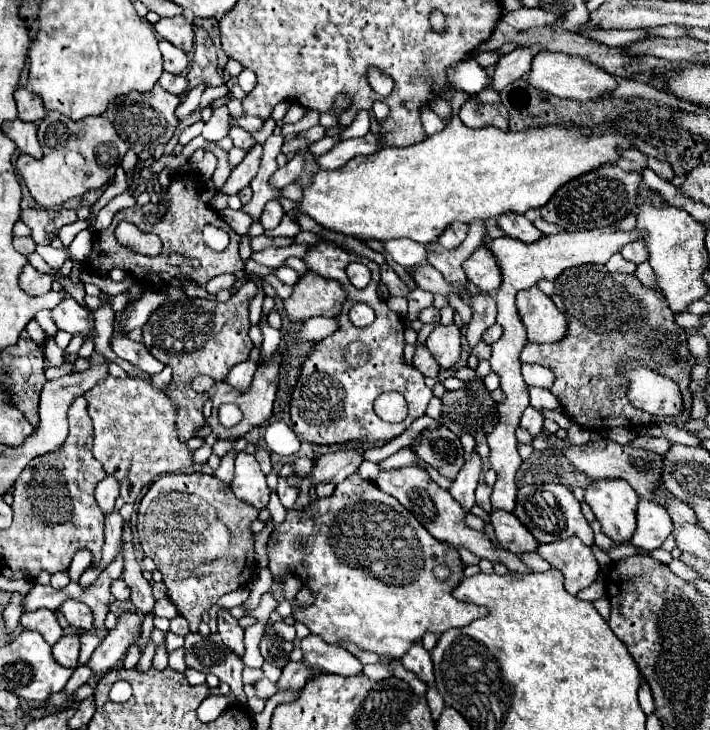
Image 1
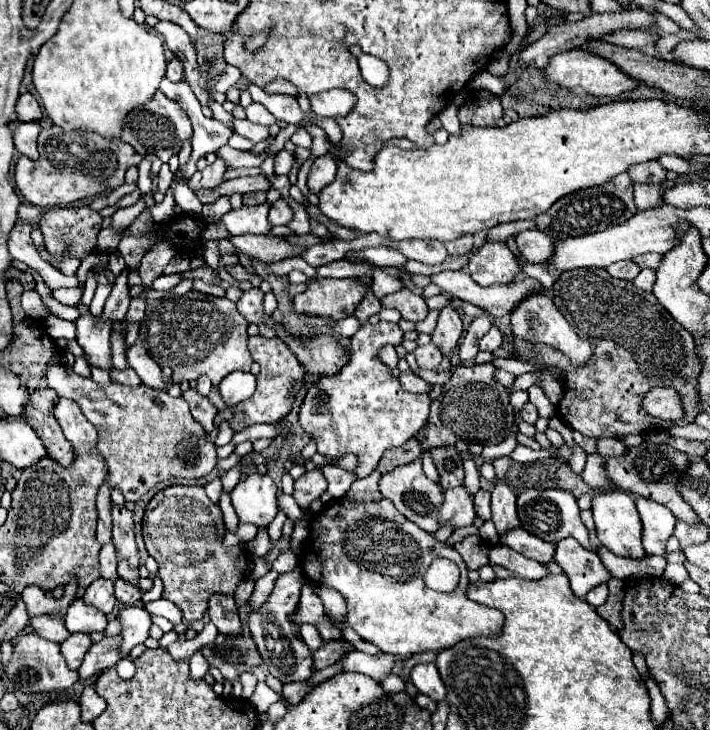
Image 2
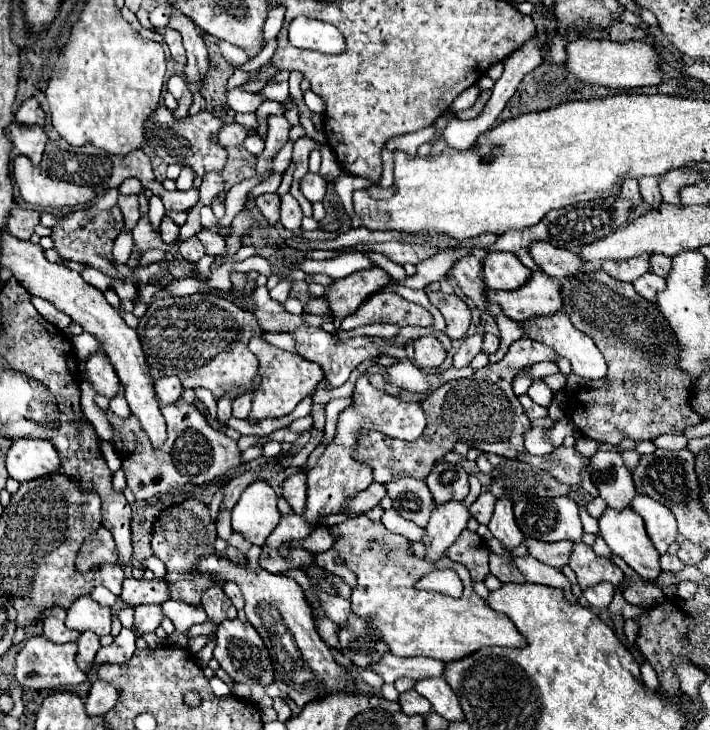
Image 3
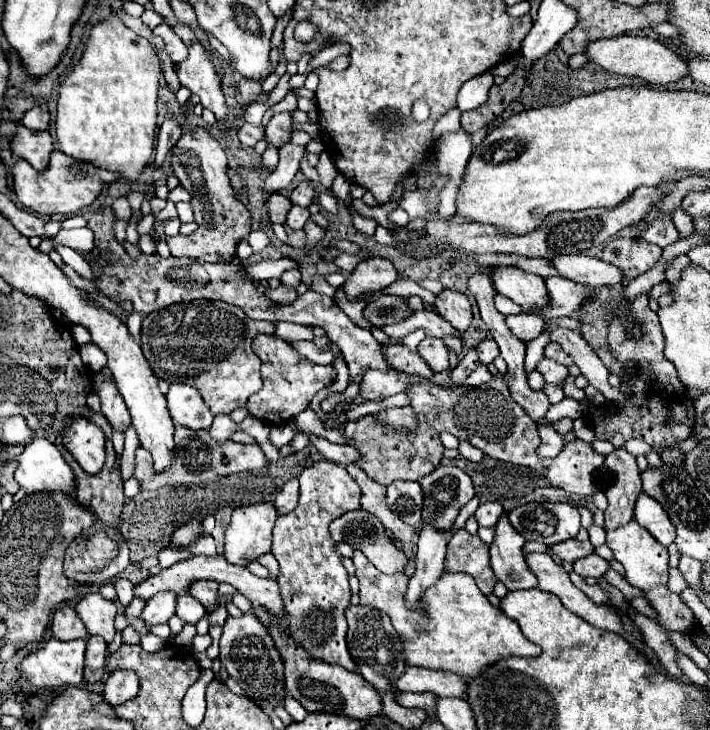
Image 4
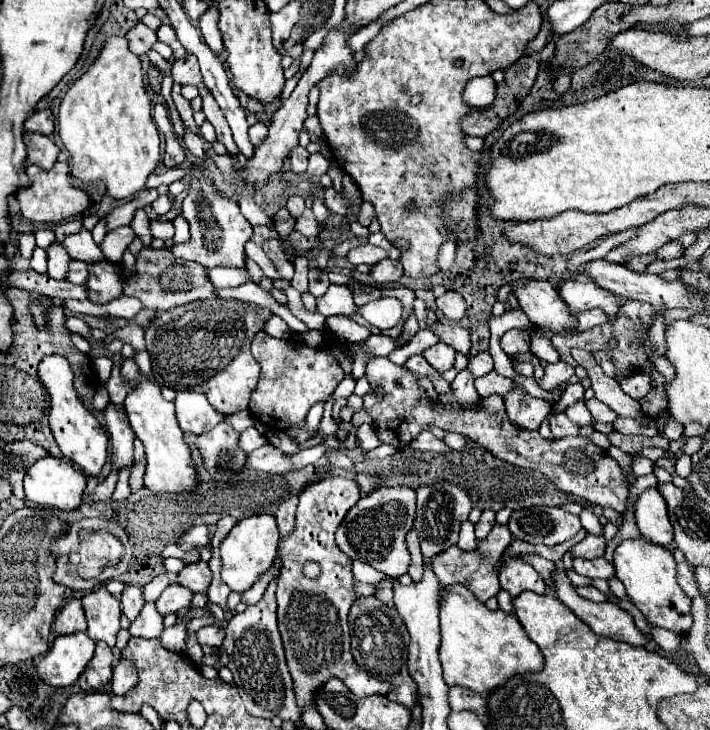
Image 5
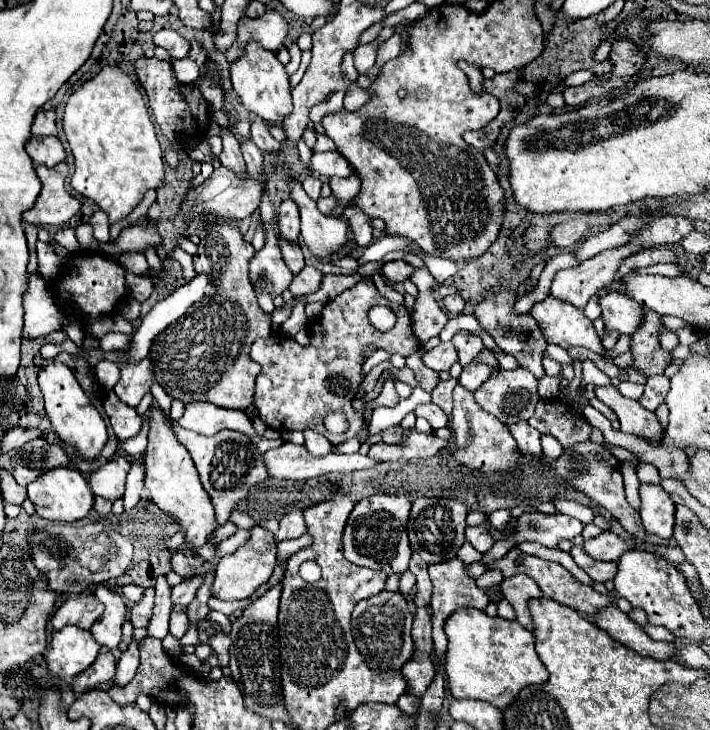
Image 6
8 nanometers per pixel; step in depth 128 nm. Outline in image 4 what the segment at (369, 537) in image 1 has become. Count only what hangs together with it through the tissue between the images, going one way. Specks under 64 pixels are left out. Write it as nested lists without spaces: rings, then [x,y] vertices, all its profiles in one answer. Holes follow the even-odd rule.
[[[354,552],[356,578],[360,582],[360,604],[372,604],[392,618],[394,628],[404,640],[404,656],[410,666],[424,666],[432,670],[454,672],[466,680],[480,676],[492,664],[510,658],[534,658],[540,656],[540,646],[524,638],[516,620],[508,618],[500,608],[494,608],[488,598],[478,590],[476,582],[468,574],[442,574],[426,596],[426,614],[416,614],[406,608],[404,592],[408,576],[404,572],[382,574],[362,552]]]

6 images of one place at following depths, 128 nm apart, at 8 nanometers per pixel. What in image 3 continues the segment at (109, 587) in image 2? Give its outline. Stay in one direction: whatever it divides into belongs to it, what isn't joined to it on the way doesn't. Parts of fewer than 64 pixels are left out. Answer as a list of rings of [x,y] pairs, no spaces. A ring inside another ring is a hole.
[[[96,586],[90,594],[92,594],[94,600],[96,600],[98,604],[102,604],[102,606],[112,606],[112,604],[116,602],[116,596],[114,596],[108,588],[104,588],[104,586]]]

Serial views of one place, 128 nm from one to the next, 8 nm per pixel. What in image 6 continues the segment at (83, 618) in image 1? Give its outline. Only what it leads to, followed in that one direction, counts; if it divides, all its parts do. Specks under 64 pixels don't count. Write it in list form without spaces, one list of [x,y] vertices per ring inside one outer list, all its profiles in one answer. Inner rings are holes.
[[[98,586],[94,596],[104,604],[104,612],[92,624],[90,632],[96,638],[96,642],[114,650],[122,640],[122,624],[126,622],[126,602],[118,592],[106,586]]]

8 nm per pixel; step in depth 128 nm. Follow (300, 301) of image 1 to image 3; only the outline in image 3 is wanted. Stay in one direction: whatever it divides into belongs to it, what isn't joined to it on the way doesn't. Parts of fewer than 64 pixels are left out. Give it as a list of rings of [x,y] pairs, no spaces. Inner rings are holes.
[[[372,266],[368,270],[360,270],[352,276],[336,280],[326,294],[332,314],[334,314],[336,329],[340,329],[342,320],[354,314],[364,300],[368,300],[378,290],[386,288],[390,282],[392,278],[378,266]]]

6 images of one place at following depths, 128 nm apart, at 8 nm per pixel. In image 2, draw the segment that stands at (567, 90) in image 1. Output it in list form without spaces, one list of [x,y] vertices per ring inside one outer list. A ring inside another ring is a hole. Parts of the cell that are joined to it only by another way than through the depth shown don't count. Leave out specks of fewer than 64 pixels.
[[[572,48],[566,52],[560,52],[556,56],[552,56],[550,64],[544,68],[544,74],[548,80],[566,86],[570,90],[576,90],[580,94],[592,94],[592,96],[608,96],[608,98],[618,98],[620,94],[634,90],[636,86],[640,86],[638,80],[630,78],[628,74],[624,74],[618,66],[614,66],[610,60],[584,50],[584,48]]]

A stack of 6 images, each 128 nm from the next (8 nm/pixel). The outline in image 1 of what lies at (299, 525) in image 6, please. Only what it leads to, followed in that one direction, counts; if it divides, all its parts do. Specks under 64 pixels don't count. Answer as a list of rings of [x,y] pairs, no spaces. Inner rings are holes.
[[[352,446],[324,454],[316,460],[312,468],[312,486],[318,486],[322,482],[340,484],[358,470],[360,462],[362,462],[362,450]]]

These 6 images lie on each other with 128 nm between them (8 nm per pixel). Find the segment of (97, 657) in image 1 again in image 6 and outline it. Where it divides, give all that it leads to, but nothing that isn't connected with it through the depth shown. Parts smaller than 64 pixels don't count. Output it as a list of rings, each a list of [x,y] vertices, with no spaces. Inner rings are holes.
[[[192,576],[184,582],[180,582],[178,586],[172,588],[172,602],[188,606],[196,598],[196,592],[202,586],[202,582],[204,582],[204,576]]]

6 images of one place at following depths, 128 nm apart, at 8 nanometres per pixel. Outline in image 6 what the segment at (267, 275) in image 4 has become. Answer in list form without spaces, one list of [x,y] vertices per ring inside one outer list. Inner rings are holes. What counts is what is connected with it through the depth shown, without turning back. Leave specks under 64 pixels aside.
[[[198,274],[192,282],[180,286],[168,298],[160,300],[140,322],[136,334],[132,336],[132,344],[128,348],[130,362],[140,362],[150,352],[152,340],[164,332],[174,320],[178,320],[198,298],[204,296],[204,288],[212,282],[210,276]]]

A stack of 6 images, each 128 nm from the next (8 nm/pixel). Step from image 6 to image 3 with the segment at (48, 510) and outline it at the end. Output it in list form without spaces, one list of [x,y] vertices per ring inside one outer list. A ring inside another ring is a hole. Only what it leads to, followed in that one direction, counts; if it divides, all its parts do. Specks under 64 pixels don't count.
[[[22,438],[14,440],[6,460],[8,472],[18,482],[30,482],[62,470],[60,456],[48,440]]]

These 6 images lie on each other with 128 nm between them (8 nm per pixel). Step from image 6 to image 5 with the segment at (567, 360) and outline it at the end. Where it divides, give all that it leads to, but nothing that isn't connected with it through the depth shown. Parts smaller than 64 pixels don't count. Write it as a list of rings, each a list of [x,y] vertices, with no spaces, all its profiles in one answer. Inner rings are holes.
[[[532,332],[530,336],[530,350],[534,356],[538,356],[544,362],[550,360],[560,360],[560,352],[552,346],[550,336],[548,334],[540,334],[540,332]]]

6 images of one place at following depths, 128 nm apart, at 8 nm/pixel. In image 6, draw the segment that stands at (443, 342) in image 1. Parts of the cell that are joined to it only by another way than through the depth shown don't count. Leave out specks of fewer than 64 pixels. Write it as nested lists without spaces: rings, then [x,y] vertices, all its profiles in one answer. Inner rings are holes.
[[[452,294],[452,296],[446,296],[444,300],[442,300],[442,304],[444,304],[444,308],[446,308],[446,312],[450,314],[450,316],[456,316],[456,314],[460,314],[462,310],[464,310],[464,300],[462,300],[462,296],[460,294]]]

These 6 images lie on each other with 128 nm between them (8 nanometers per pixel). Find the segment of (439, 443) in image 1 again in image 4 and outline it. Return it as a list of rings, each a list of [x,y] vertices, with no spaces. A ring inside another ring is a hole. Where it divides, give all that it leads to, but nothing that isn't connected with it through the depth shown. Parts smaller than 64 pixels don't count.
[[[438,466],[434,472],[430,472],[428,476],[424,476],[420,480],[422,486],[422,494],[424,494],[424,506],[422,506],[422,524],[426,526],[434,526],[436,530],[450,530],[460,508],[466,506],[472,498],[474,498],[474,486],[472,480],[466,472],[462,472],[456,466]]]

